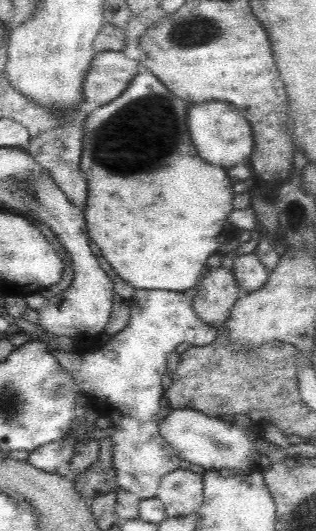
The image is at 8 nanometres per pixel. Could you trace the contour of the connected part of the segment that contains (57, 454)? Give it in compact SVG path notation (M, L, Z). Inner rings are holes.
M62 438L60 441L37 447L29 453L27 461L41 471L56 473L74 481L76 473L71 470L73 453L75 453L75 440Z

